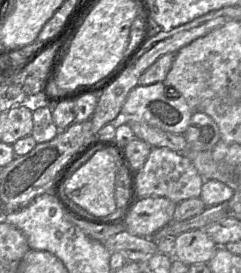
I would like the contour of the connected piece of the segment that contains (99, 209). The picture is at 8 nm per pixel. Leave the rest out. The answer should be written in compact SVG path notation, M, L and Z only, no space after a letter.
M99 150L66 180L64 194L71 203L95 217L110 216L117 207L116 175L115 152Z

